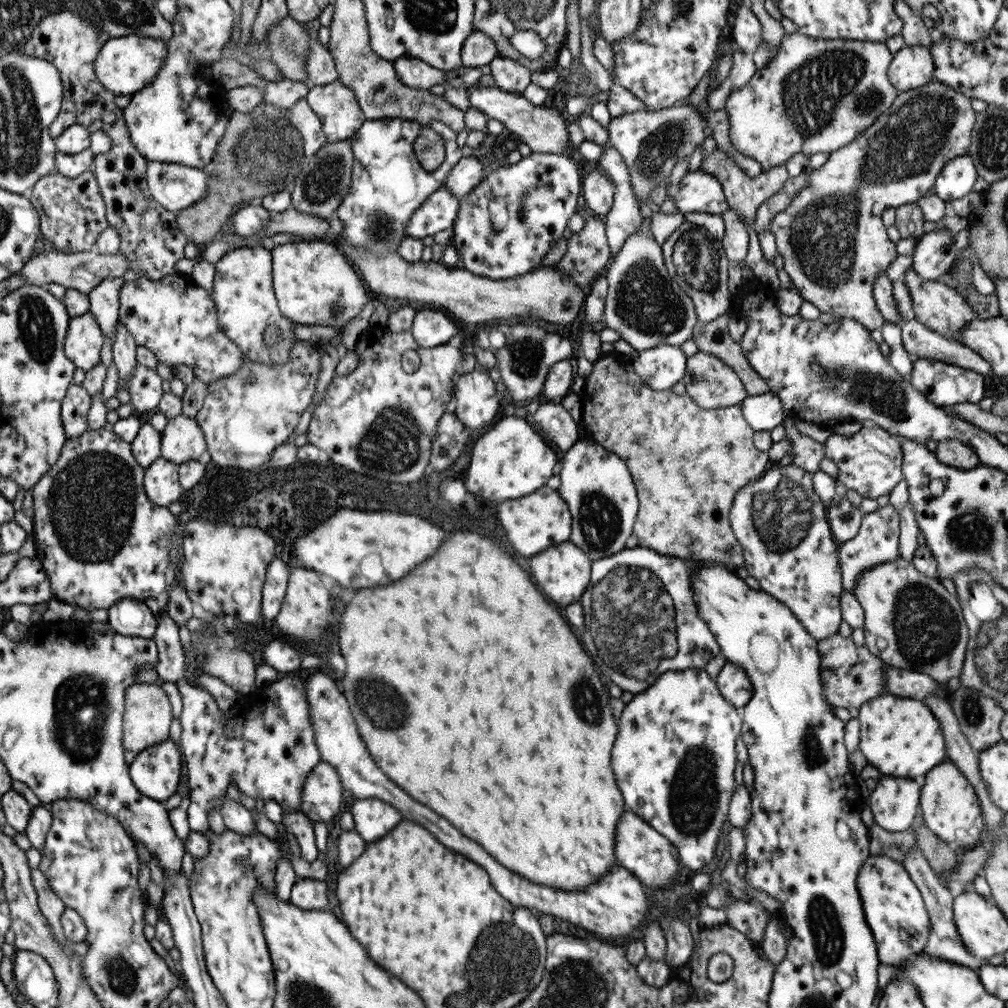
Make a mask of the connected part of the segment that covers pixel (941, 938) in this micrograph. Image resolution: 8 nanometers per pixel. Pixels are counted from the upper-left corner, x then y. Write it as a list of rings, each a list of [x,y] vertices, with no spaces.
[[[913,850],[913,852],[905,854],[905,856],[903,856],[903,861],[900,863],[905,869],[905,872],[909,875],[909,878],[913,881],[913,884],[917,887],[917,890],[920,892],[925,910],[928,912],[930,920],[928,939],[924,946],[924,950],[921,951],[921,953],[949,962],[954,962],[961,966],[966,966],[967,968],[972,968],[974,971],[981,963],[993,963],[994,965],[1002,965],[1004,963],[1002,954],[995,954],[995,956],[992,956],[991,958],[981,959],[971,956],[965,950],[965,947],[962,945],[959,935],[957,934],[957,929],[952,921],[953,896],[951,895],[949,888],[946,888],[941,883],[940,879],[935,876],[932,868],[922,856],[920,850]]]

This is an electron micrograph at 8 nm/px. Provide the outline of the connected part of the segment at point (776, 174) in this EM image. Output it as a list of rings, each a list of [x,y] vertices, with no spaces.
[[[713,150],[711,155],[708,155],[707,159],[702,161],[699,169],[703,172],[707,172],[709,176],[715,178],[719,185],[722,186],[724,199],[728,204],[728,208],[733,208],[738,214],[738,217],[742,222],[745,222],[747,226],[752,227],[755,220],[755,211],[757,207],[769,196],[775,194],[785,184],[788,175],[783,165],[771,168],[770,170],[763,171],[759,176],[750,178],[745,175],[731,157],[727,157],[724,152]]]

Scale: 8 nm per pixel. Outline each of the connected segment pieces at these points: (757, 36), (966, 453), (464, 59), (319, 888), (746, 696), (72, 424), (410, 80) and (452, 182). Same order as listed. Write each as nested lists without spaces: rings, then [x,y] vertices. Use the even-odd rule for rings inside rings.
[[[735,4],[730,17],[731,34],[735,47],[745,54],[752,55],[762,42],[760,25],[750,8]]]
[[[955,439],[936,441],[934,455],[941,464],[954,469],[972,469],[980,464],[979,457],[966,444]]]
[[[473,30],[460,47],[461,65],[479,67],[498,56],[494,40],[484,32]]]
[[[296,877],[290,888],[289,901],[301,910],[326,910],[325,881]]]
[[[725,661],[714,681],[720,695],[736,710],[740,711],[752,697],[753,687],[748,676],[741,667],[729,661]]]
[[[71,383],[60,404],[60,417],[67,439],[78,437],[86,428],[90,396],[82,386]]]
[[[401,57],[392,61],[396,77],[401,84],[414,89],[428,89],[435,84],[444,85],[446,72],[425,64],[413,57]]]
[[[469,155],[468,158],[461,158],[453,169],[449,170],[448,176],[445,177],[443,187],[457,198],[466,195],[479,181],[483,180],[485,170],[483,164]]]

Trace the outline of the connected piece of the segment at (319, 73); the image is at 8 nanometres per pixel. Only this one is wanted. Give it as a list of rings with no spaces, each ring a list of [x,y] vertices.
[[[300,23],[302,29],[308,34],[308,53],[306,54],[304,73],[310,86],[323,86],[338,78],[334,67],[332,54],[329,49],[322,46],[316,37],[316,32],[310,23]]]

